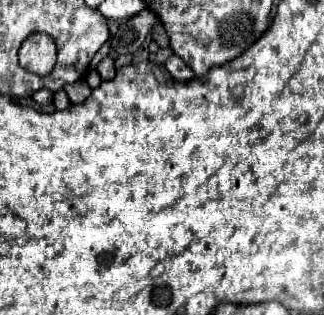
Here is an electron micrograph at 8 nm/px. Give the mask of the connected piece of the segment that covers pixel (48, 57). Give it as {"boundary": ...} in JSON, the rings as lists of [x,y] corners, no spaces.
{"boundary":[[[31,34],[19,50],[19,64],[27,72],[45,76],[55,68],[57,48],[54,40],[47,34]]]}

